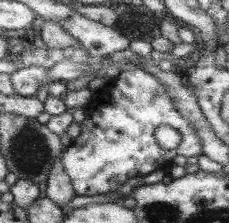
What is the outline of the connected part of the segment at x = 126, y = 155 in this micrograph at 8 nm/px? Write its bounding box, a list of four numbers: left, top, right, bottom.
[63,69,203,196]

